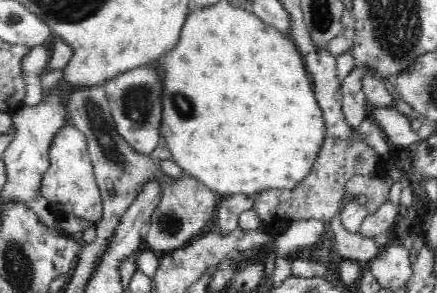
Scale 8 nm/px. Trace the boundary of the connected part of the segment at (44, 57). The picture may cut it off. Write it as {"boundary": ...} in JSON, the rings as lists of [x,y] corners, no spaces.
{"boundary":[[[38,45],[27,50],[20,59],[21,78],[25,84],[24,105],[37,105],[44,97],[41,80],[45,67],[49,66],[51,50]]]}

